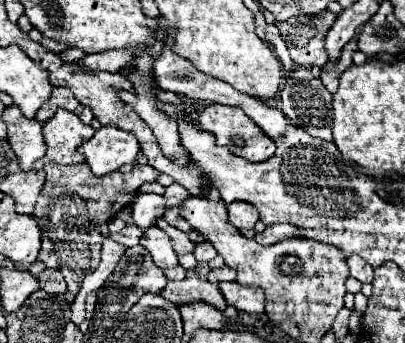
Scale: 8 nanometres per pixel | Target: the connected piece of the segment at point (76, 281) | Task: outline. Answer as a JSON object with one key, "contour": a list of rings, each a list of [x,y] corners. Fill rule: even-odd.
{"contour":[[[61,270],[61,272],[63,272],[63,276],[65,276],[65,282],[67,282],[69,292],[77,294],[77,292],[79,292],[79,288],[81,288],[83,278],[85,278],[87,274],[81,274],[81,272],[71,272],[71,270]]]}

